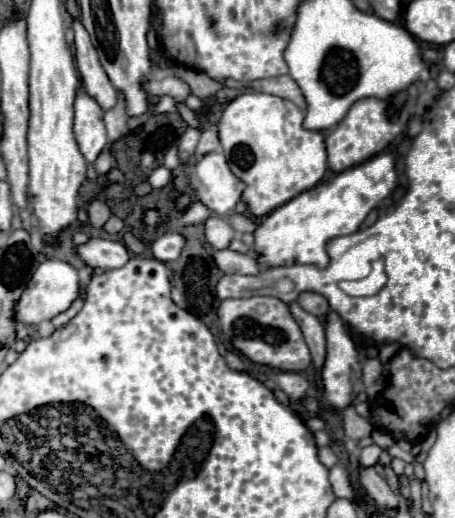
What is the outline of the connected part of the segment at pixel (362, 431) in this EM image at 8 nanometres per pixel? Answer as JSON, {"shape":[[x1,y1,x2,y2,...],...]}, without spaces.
{"shape":[[354,407,344,409,342,419,344,419,344,431,346,431,346,435,350,439,366,439,366,437,370,437,370,433,372,433,370,419,356,415]]}

